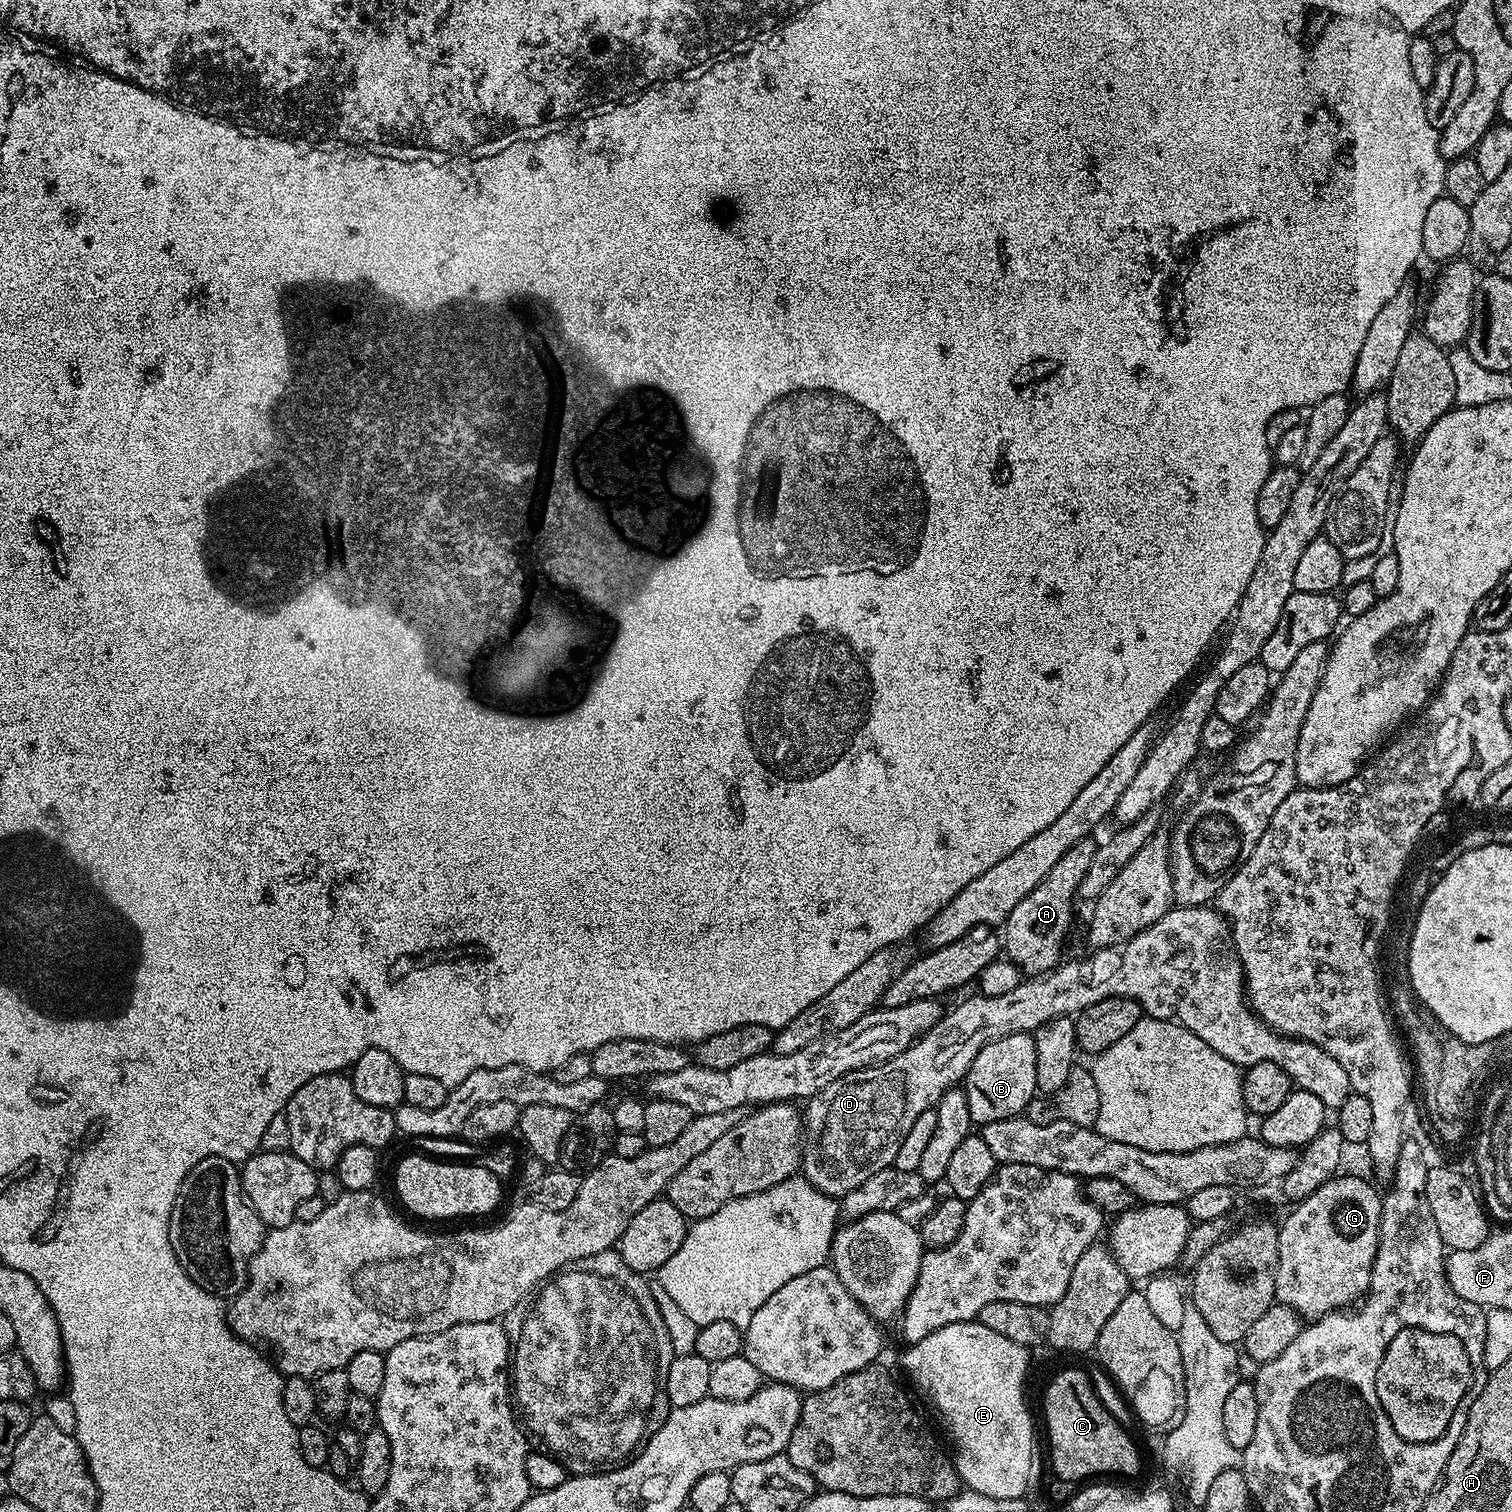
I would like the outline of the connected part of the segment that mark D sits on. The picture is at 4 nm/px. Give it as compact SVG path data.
M1173 906L1169 908L1168 913L1162 918L1158 918L1158 922L1154 922L1146 930L1139 932L1135 938L1129 940L1119 950L1111 948L1102 948L1095 953L1092 964L1088 960L1068 960L1056 965L1051 972L1039 978L1024 978L1018 986L1014 986L1014 990L1010 990L1007 994L994 994L993 996L981 996L973 994L969 1000L961 1002L957 1008L952 1008L941 1015L940 1021L927 1032L926 1035L920 1037L919 1041L911 1044L902 1054L898 1054L894 1058L890 1058L881 1064L874 1064L871 1068L863 1068L862 1070L854 1070L842 1074L842 1078L838 1078L834 1082L830 1082L830 1086L826 1086L816 1096L811 1097L803 1105L802 1108L802 1175L805 1180L810 1181L815 1188L822 1190L822 1194L833 1198L842 1198L846 1194L850 1194L850 1190L854 1190L858 1186L862 1186L862 1182L866 1182L866 1178L870 1178L870 1174L878 1174L878 1170L883 1168L891 1168L894 1158L898 1154L898 1146L902 1146L902 1138L906 1138L906 1130L910 1130L910 1125L914 1123L914 1118L918 1118L918 1114L923 1114L925 1110L935 1108L936 1104L942 1098L942 1094L947 1088L959 1085L963 1081L964 1075L970 1070L970 1066L974 1062L974 1058L978 1054L978 1050L982 1050L982 1046L986 1046L990 1042L994 1042L1003 1036L1010 1034L1018 1034L1026 1032L1035 1033L1036 1029L1041 1028L1046 1022L1050 1022L1059 1016L1075 1017L1076 1013L1086 1010L1086 1006L1094 1006L1094 1002L1102 1002L1102 998L1110 998L1111 996L1125 996L1131 1000L1137 1000L1140 1003L1140 1011L1145 1017L1154 1020L1173 1020L1176 1024L1181 1024L1186 1030L1190 1030L1190 1034L1198 1034L1198 1038L1202 1038L1202 1042L1206 1042L1206 1046L1214 1046L1214 1050L1218 1050L1218 1054L1222 1054L1222 1058L1230 1058L1230 1062L1239 1064L1241 1069L1254 1066L1258 1062L1274 1062L1278 1066L1282 1066L1282 1070L1286 1070L1286 1074L1292 1079L1293 1085L1301 1092L1309 1092L1315 1094L1317 1098L1322 1098L1325 1108L1335 1110L1342 1106L1342 1102L1352 1092L1350 1086L1350 1078L1346 1078L1346 1070L1342 1070L1342 1066L1330 1054L1326 1054L1326 1050L1322 1050L1318 1046L1314 1046L1308 1040L1301 1040L1291 1036L1281 1036L1279 1032L1275 1032L1266 1022L1262 1022L1260 1017L1252 1011L1247 999L1246 989L1244 987L1244 967L1240 965L1232 947L1230 939L1230 925L1219 911L1212 906L1201 906L1199 908L1181 908Z

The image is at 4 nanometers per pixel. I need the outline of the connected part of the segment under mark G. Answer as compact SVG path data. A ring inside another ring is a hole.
M1337 1174L1328 1180L1310 1198L1299 1201L1284 1224L1279 1225L1278 1274L1276 1299L1292 1308L1297 1316L1311 1322L1333 1310L1344 1310L1355 1305L1368 1291L1376 1251L1380 1245L1380 1215L1382 1196L1371 1179Z

